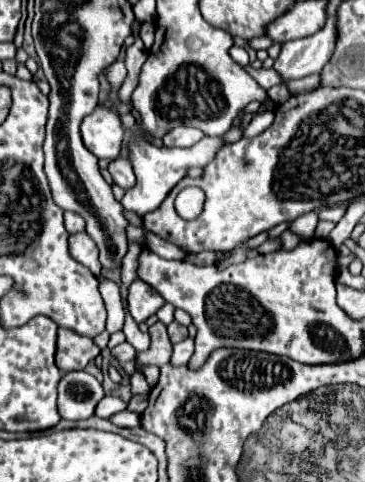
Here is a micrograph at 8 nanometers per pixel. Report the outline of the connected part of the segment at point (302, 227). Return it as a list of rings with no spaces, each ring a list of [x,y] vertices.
[[[311,211],[307,215],[301,215],[297,221],[291,223],[291,231],[295,231],[297,235],[301,235],[305,241],[313,237],[313,231],[315,231],[315,225],[317,225],[319,217],[317,217],[317,211]]]

